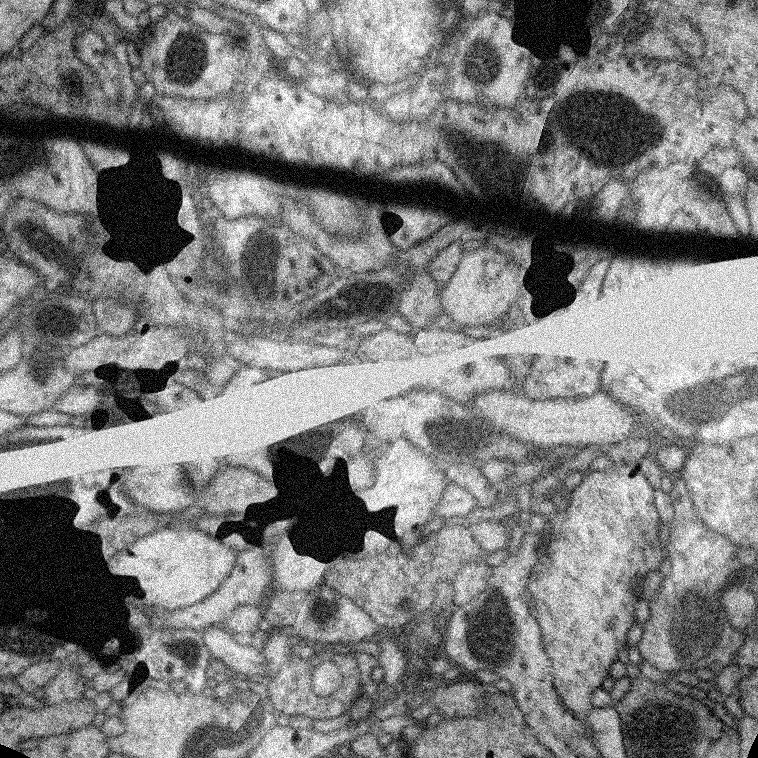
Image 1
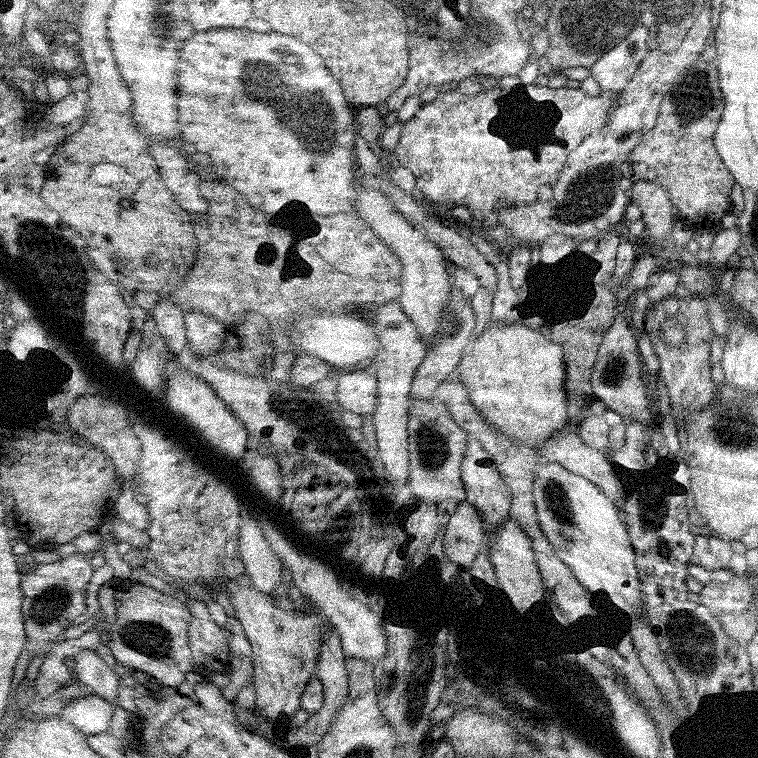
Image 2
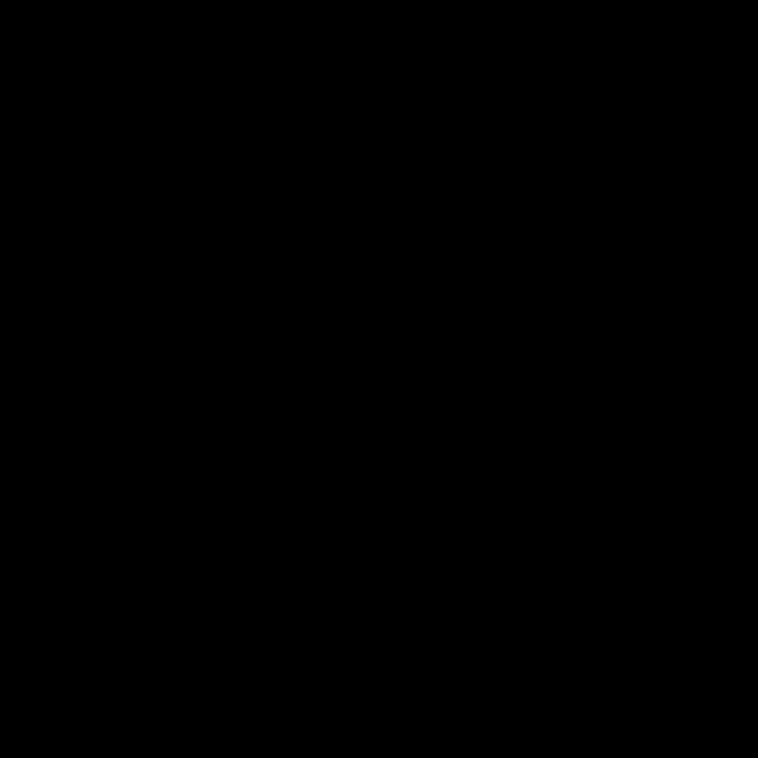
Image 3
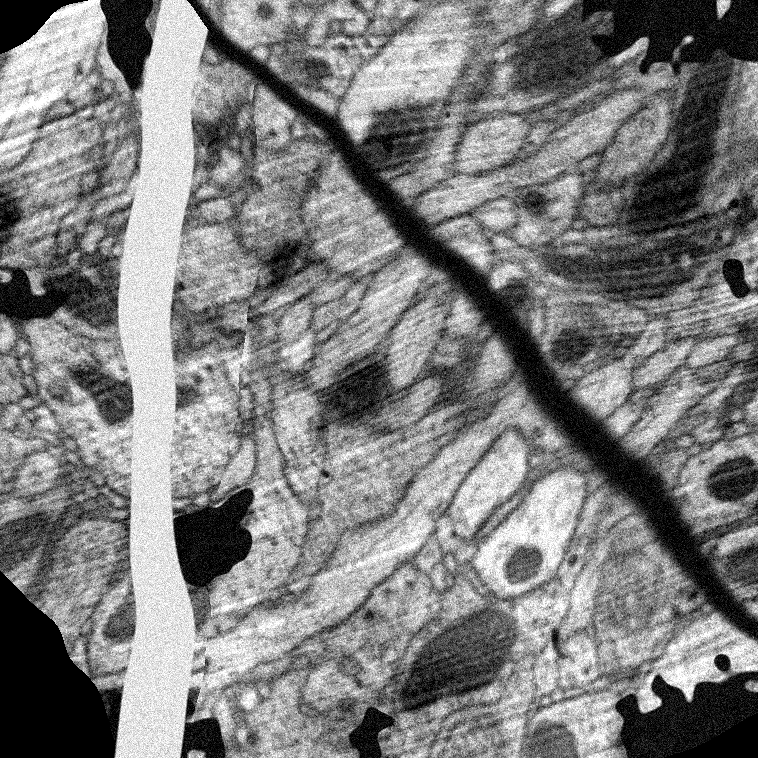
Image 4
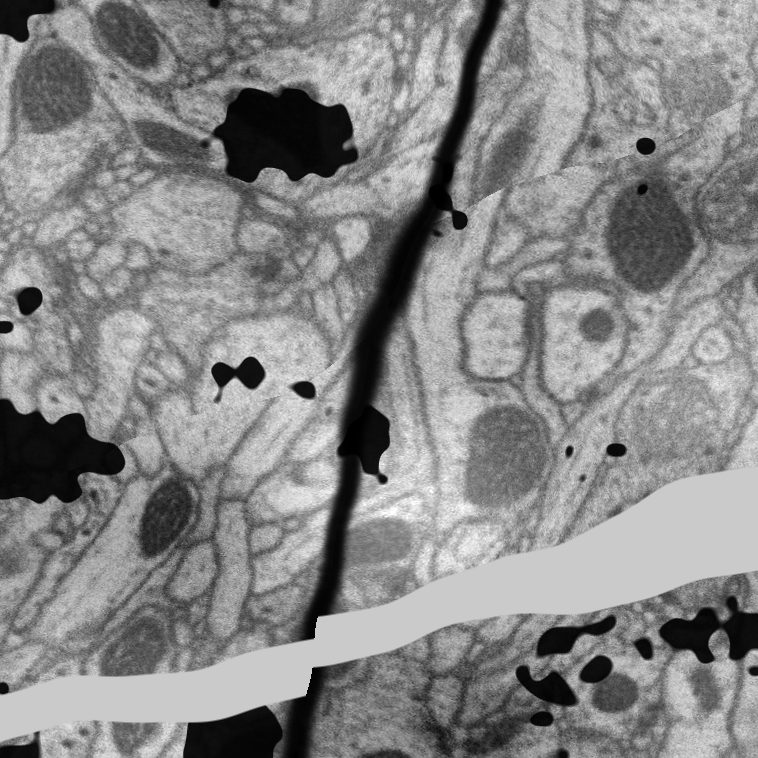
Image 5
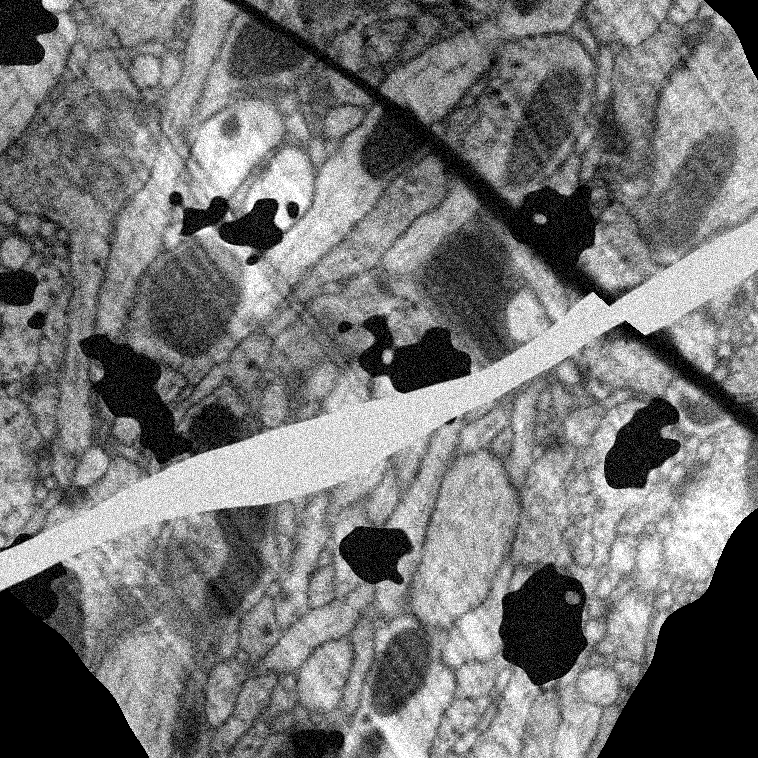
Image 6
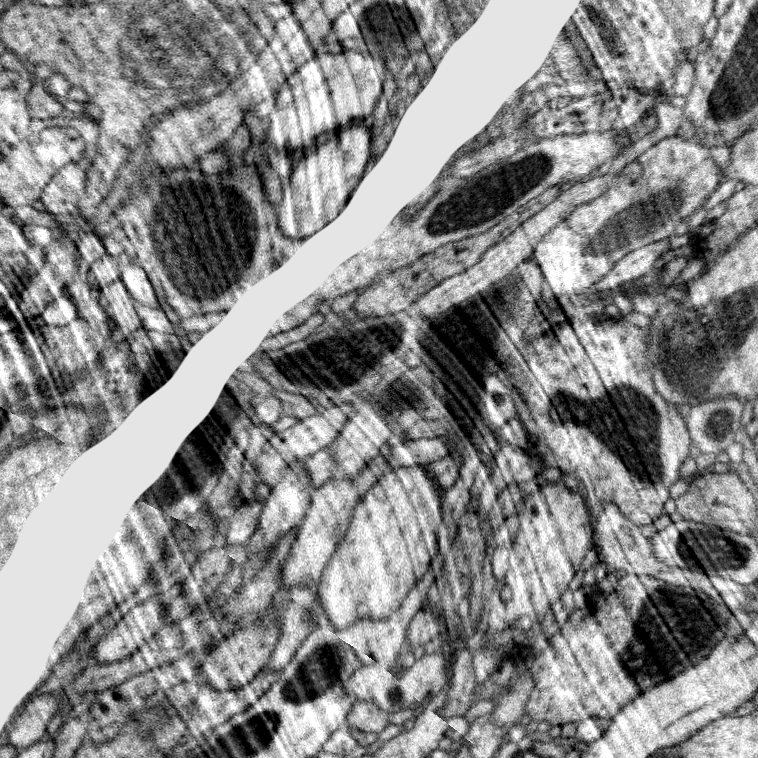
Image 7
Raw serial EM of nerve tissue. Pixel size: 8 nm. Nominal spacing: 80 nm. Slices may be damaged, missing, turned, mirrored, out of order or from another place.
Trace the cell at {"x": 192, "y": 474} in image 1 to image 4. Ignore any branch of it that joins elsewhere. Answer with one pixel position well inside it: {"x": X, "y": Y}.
{"x": 496, "y": 215}

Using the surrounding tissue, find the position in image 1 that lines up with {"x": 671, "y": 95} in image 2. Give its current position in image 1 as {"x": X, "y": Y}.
{"x": 548, "y": 757}

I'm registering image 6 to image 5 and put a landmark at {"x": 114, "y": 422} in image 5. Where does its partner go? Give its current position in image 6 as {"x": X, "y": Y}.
{"x": 515, "y": 689}

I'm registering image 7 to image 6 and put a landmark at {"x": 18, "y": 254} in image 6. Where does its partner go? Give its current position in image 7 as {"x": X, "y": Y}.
{"x": 44, "y": 107}

